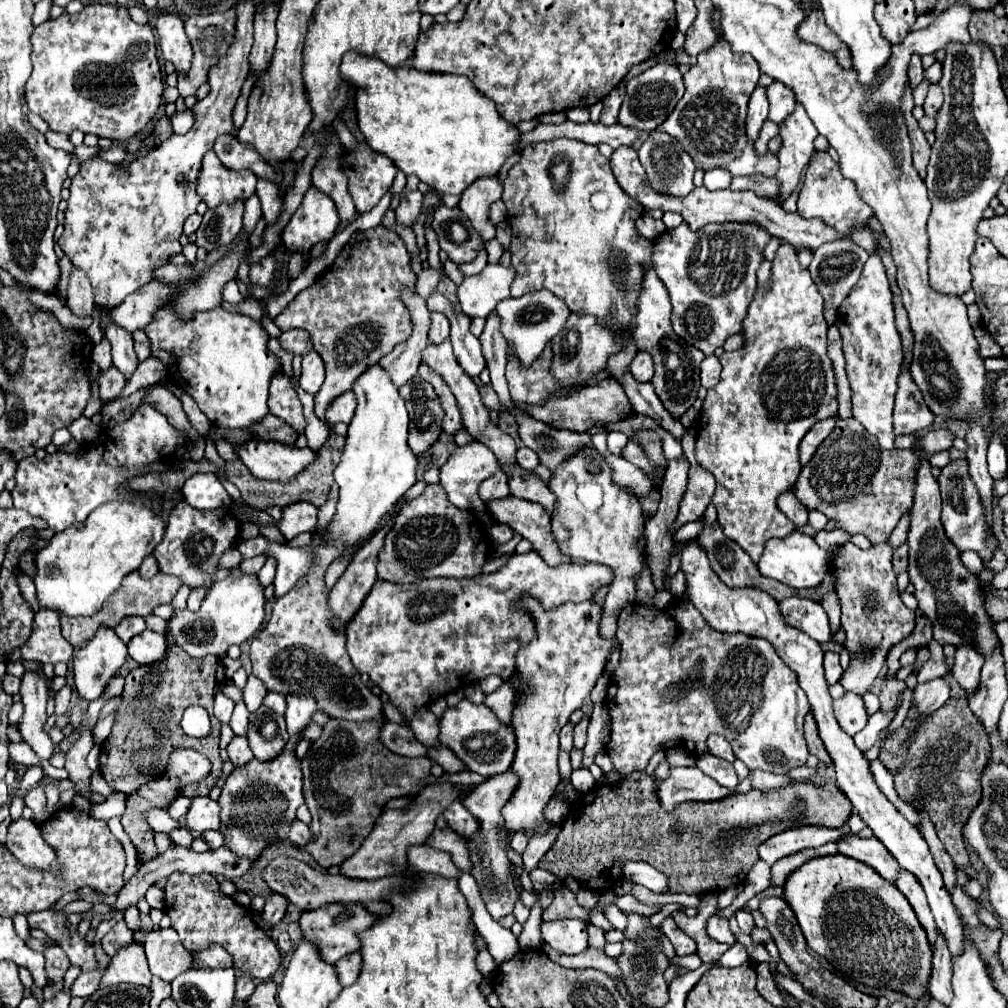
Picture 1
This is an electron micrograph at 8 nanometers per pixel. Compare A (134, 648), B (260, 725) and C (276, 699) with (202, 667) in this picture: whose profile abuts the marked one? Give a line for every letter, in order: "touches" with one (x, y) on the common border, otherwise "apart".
A: touches (164, 655)
B: apart
C: apart

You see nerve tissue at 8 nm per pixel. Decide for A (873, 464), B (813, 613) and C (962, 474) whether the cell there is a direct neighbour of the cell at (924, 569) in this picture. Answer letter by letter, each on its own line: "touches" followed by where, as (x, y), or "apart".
A: touches (914, 485)
B: apart
C: touches (941, 520)

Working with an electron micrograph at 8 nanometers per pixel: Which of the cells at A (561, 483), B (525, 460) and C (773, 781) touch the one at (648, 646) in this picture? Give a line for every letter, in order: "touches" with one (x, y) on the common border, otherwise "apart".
A: touches (617, 638)
B: apart
C: touches (769, 771)

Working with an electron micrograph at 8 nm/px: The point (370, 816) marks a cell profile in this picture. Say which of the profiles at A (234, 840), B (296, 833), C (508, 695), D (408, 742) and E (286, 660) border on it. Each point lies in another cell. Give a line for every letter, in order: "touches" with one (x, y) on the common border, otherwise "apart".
A: touches (302, 781)
B: touches (309, 838)
C: apart
D: touches (394, 751)
E: touches (355, 721)

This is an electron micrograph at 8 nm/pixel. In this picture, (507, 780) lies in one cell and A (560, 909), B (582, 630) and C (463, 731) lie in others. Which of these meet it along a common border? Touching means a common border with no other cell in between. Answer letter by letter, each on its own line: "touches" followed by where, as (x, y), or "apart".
A: apart
B: touches (508, 800)
C: touches (500, 773)

